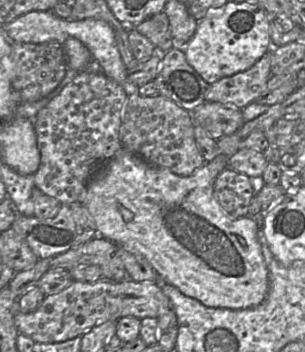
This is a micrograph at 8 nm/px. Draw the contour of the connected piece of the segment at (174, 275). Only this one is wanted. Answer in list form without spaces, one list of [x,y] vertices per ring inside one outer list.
[[[122,147],[111,159],[100,164],[94,170],[87,185],[86,196],[83,205],[87,208],[95,222],[98,232],[97,236],[108,239],[128,252],[146,260],[162,281],[173,285],[185,296],[196,299],[204,306],[211,308],[231,310],[244,310],[253,308],[261,304],[267,296],[269,289],[269,272],[263,258],[261,244],[258,238],[259,227],[257,221],[251,217],[231,217],[221,208],[214,196],[215,179],[218,174],[227,167],[228,158],[223,155],[218,155],[214,160],[205,162],[190,176],[183,177],[172,173],[167,168],[152,166],[141,159],[139,156],[127,151]]]

